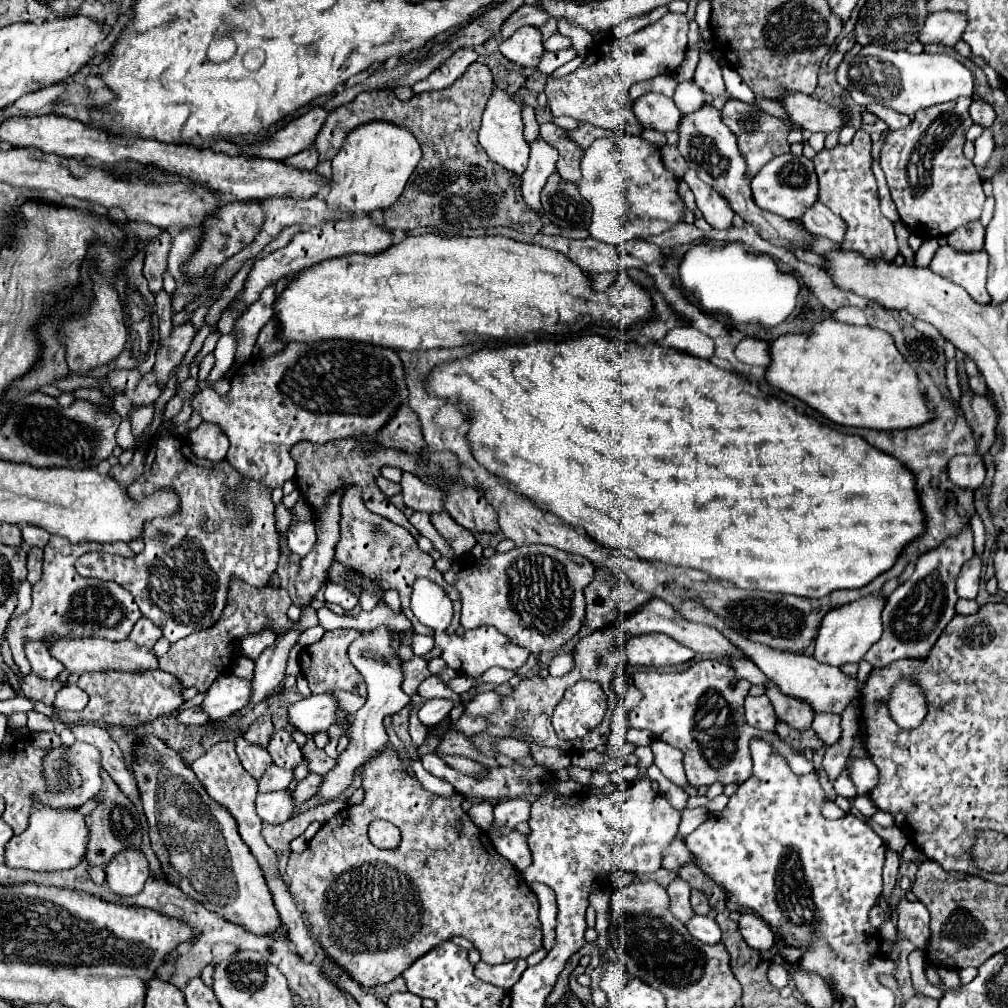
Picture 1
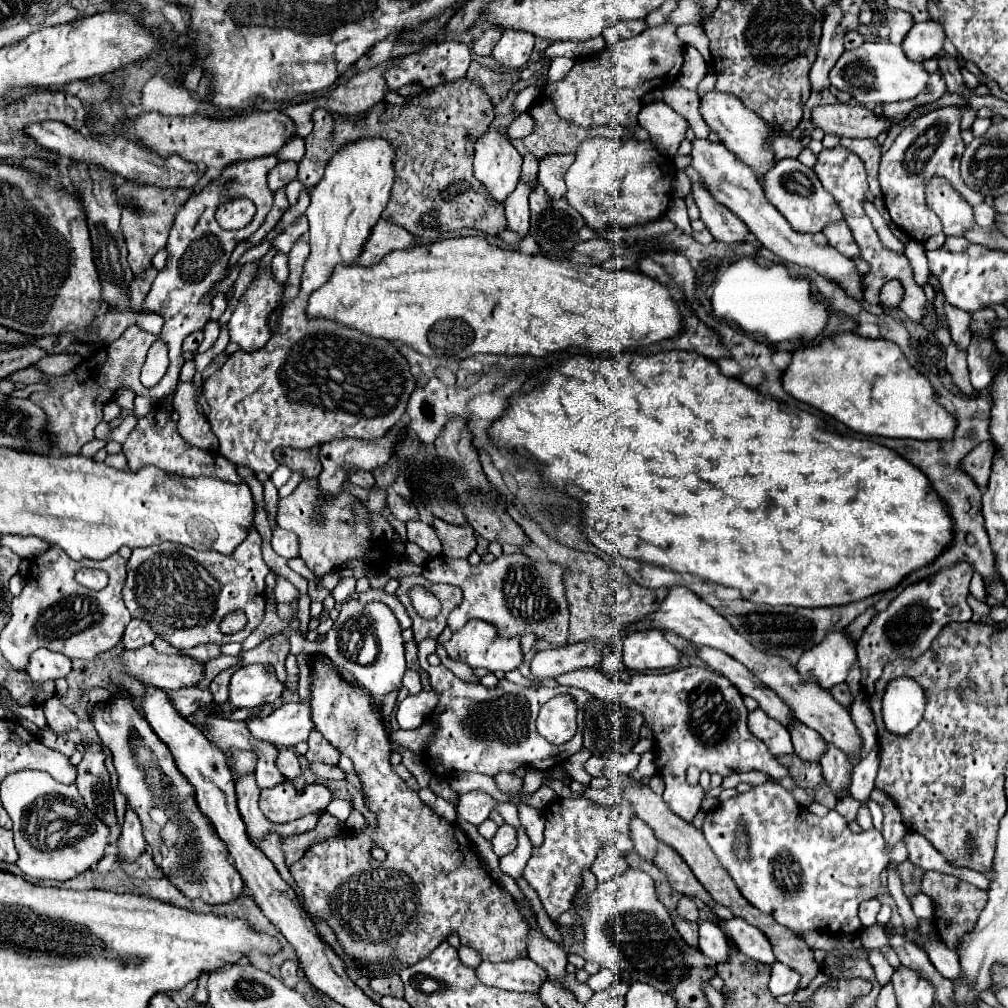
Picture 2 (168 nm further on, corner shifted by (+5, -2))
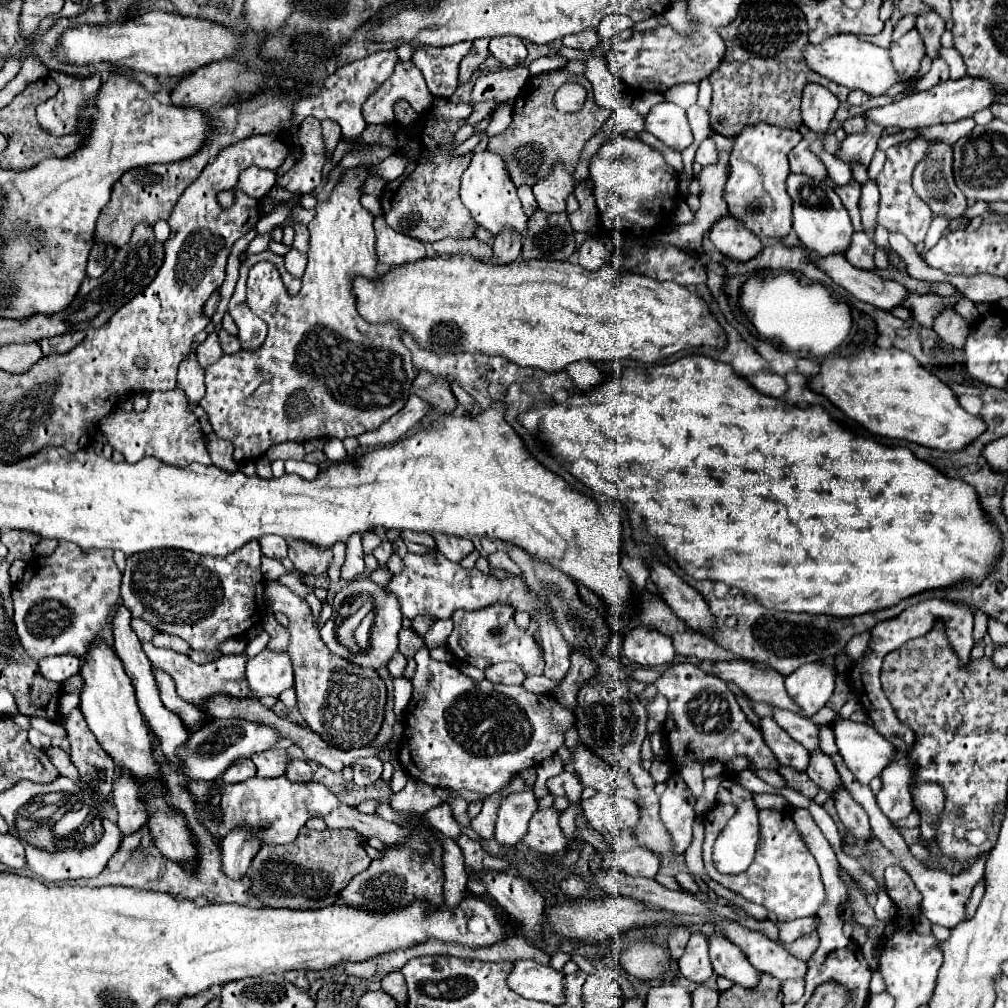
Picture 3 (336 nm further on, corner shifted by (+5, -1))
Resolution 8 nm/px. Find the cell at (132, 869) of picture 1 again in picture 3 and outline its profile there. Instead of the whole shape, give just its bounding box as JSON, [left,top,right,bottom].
[111,769,147,835]

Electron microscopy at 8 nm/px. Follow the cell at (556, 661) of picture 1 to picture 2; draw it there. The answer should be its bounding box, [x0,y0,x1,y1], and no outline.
[557,666,789,822]

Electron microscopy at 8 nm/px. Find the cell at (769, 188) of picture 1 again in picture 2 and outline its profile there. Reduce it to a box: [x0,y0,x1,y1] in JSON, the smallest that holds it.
[763,158,843,234]

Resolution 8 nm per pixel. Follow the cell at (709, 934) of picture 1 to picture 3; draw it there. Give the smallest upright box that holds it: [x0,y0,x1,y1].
[709,933,761,987]

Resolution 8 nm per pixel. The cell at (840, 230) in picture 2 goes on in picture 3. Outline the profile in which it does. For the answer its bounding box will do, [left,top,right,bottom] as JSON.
[845,231,875,271]

